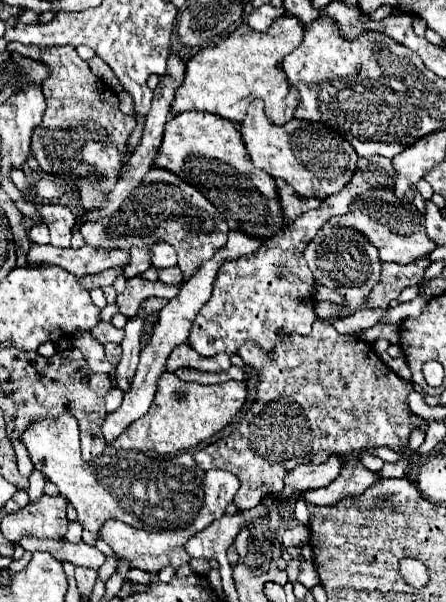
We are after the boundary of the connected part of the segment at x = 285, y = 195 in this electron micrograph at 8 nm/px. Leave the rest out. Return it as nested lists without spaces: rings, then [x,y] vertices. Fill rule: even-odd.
[[[288,185],[280,187],[278,193],[280,193],[280,203],[282,203],[282,209],[284,209],[284,215],[286,215],[288,221],[294,221],[294,219],[298,217],[298,213],[306,213],[308,209],[316,209],[316,207],[320,205],[318,199],[298,197],[298,195],[294,193],[294,189],[288,187]],[[294,209],[298,211],[296,215],[294,215]]]

